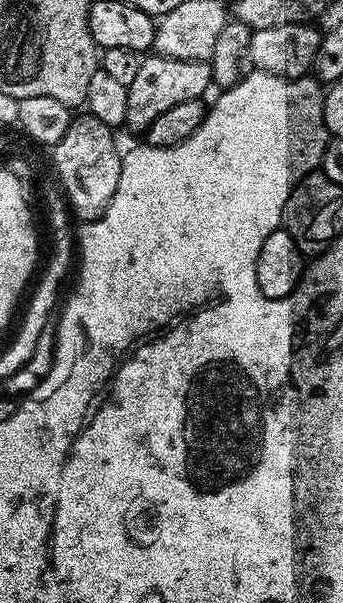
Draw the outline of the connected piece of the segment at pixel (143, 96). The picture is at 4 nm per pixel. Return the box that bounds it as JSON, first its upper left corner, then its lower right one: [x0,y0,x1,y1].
[125,55,214,130]

